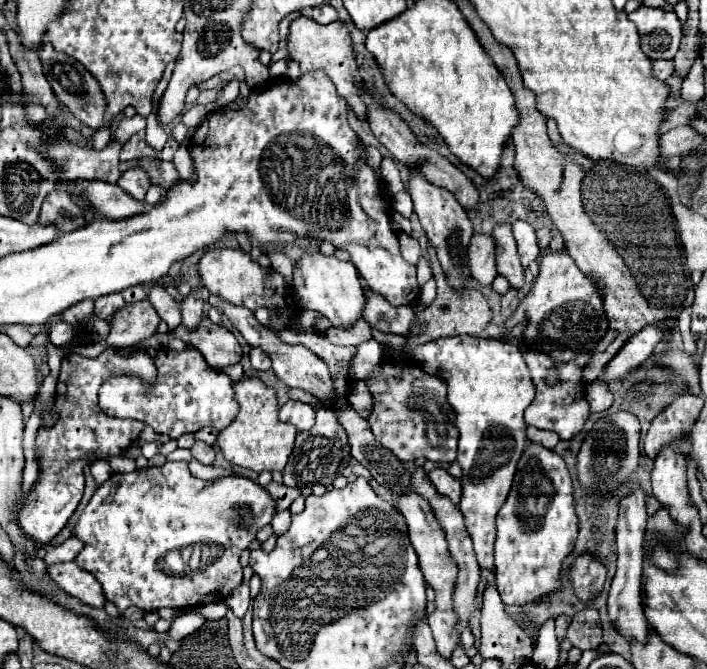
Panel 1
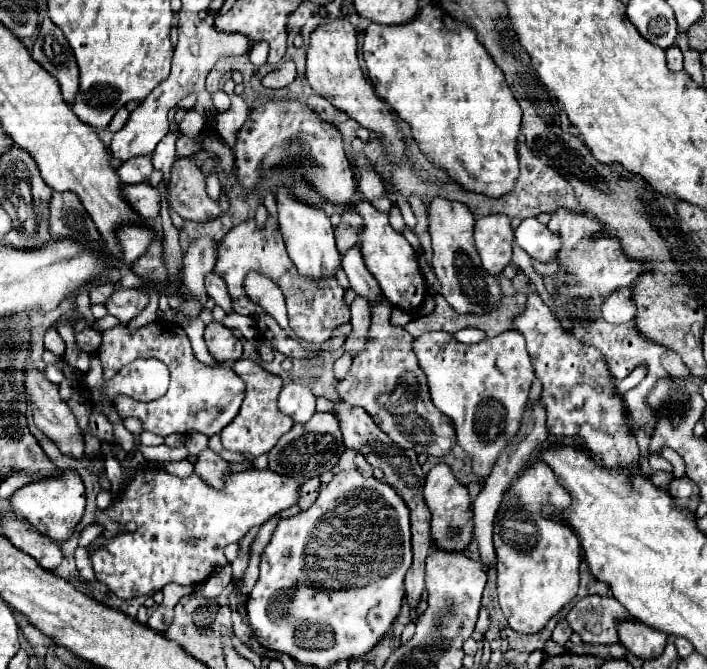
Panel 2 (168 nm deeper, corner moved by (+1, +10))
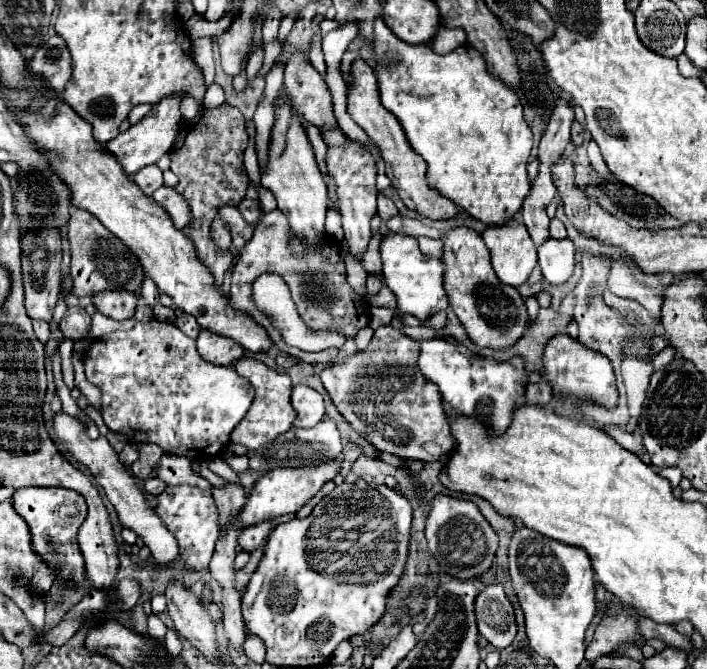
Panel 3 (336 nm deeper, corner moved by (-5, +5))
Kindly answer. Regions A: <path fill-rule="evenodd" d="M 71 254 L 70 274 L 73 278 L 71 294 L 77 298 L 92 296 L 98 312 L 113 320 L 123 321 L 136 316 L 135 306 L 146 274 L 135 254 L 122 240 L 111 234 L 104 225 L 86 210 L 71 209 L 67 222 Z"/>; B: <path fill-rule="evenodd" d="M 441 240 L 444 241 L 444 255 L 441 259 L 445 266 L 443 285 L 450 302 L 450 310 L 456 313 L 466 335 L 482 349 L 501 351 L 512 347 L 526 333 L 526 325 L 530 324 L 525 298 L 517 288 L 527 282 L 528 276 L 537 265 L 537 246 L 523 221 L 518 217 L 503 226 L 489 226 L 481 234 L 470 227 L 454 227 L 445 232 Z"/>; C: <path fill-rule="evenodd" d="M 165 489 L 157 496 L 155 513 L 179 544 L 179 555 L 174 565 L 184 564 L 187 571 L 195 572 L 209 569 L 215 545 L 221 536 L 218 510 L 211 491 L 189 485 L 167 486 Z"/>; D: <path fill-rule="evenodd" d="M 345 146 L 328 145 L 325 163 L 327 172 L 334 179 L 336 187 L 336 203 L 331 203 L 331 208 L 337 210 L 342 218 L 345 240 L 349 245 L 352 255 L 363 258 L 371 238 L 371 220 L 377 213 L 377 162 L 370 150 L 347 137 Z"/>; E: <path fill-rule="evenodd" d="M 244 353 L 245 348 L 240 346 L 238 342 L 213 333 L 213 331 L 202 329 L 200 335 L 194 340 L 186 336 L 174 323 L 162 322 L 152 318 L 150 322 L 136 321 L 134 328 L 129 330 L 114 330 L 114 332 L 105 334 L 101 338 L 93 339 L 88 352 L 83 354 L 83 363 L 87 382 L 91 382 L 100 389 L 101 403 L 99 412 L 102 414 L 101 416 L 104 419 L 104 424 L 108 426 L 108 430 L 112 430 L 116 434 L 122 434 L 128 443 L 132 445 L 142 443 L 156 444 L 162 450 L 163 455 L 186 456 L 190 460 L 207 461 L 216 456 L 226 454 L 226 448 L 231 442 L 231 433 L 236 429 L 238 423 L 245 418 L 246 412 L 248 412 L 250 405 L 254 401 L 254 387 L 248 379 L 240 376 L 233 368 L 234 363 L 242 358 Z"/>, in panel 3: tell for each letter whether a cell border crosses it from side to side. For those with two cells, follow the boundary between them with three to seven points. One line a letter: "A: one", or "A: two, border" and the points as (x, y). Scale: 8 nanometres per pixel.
A: two, border (137, 294), (127, 289), (112, 288), (104, 289), (92, 296)
B: two, border (481, 234), (480, 236), (489, 253), (493, 272), (504, 283), (516, 288)
C: one
D: one
E: two, border (195, 340), (197, 351), (209, 363), (232, 365)

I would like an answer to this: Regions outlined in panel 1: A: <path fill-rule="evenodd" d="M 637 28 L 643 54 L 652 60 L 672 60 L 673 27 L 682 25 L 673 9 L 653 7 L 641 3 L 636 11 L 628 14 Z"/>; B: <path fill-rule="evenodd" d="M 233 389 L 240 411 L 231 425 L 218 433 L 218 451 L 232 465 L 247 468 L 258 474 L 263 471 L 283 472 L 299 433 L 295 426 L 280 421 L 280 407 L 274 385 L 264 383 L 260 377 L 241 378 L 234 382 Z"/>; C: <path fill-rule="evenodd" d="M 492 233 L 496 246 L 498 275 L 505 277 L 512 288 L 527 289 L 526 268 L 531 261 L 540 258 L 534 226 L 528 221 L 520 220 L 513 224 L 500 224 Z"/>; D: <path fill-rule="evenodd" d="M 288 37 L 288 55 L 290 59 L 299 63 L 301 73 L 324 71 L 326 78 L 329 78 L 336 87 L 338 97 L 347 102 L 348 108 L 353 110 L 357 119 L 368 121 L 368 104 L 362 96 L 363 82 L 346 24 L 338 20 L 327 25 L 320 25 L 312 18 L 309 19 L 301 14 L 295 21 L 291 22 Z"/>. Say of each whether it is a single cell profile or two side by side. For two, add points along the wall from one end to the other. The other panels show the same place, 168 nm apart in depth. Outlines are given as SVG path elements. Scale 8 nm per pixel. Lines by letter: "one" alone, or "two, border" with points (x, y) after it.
A: one
B: one
C: two, border (512, 224), (511, 228), (517, 254), (525, 269)
D: one

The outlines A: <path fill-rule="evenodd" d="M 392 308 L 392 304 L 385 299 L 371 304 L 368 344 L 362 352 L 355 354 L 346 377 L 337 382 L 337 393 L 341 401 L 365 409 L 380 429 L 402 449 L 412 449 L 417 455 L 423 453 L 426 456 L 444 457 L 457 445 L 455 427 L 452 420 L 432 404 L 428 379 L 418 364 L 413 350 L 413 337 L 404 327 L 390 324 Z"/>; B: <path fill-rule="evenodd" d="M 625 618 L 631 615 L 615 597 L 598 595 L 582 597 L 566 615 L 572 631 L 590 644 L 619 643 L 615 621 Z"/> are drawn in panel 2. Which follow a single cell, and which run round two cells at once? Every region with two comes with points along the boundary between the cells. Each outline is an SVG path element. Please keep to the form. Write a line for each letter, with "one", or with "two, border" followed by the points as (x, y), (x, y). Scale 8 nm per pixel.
A: one
B: one

